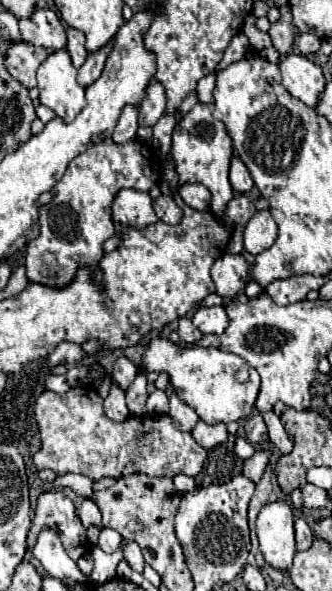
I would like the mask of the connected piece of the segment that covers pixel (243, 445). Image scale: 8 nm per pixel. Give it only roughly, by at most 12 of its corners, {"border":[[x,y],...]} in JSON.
{"border":[[237,439],[235,455],[249,459],[255,453],[247,439]]}

